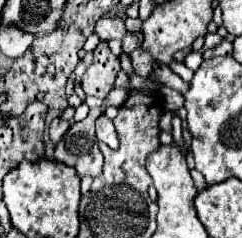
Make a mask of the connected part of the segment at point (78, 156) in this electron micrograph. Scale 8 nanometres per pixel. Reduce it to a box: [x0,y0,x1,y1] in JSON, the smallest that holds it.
[54,110,104,178]

